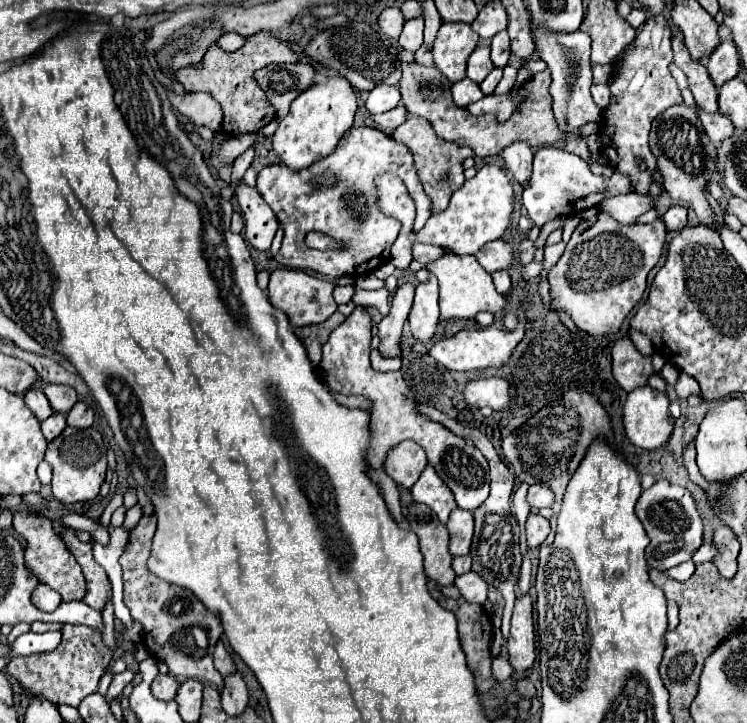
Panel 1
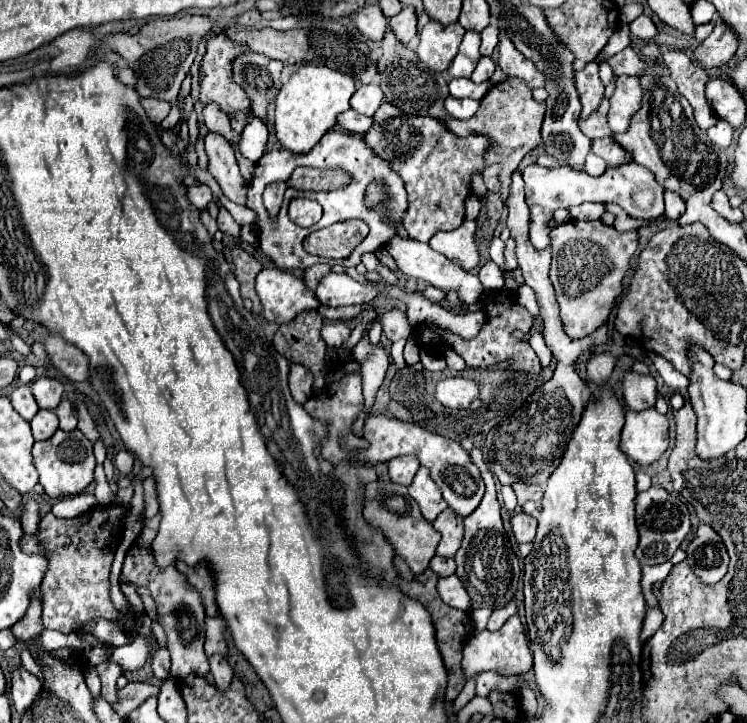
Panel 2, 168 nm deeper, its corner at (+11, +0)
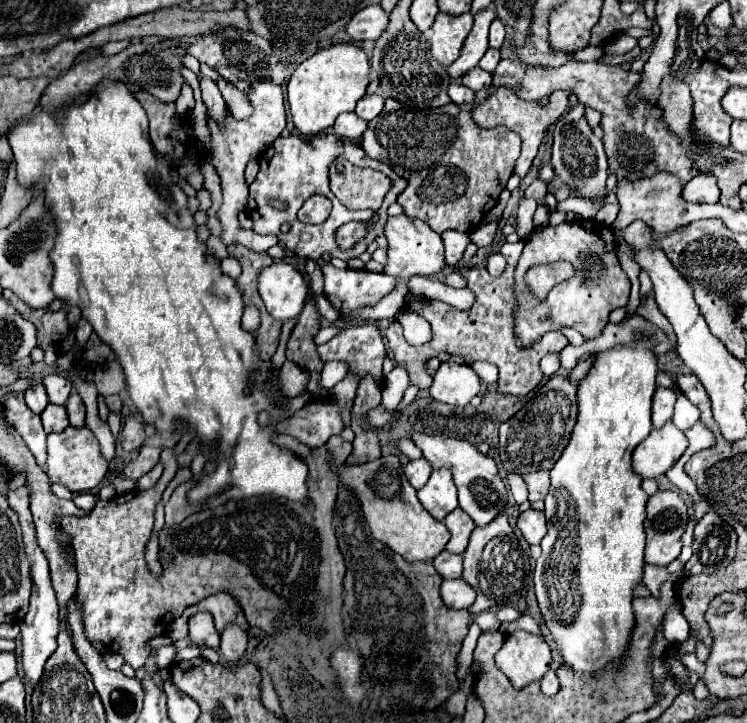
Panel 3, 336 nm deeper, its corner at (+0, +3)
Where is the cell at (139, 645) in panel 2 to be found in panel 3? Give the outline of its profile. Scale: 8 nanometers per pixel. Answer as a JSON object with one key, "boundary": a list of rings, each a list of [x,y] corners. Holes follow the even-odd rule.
{"boundary":[[[162,646],[156,650],[156,664],[158,668],[166,668],[170,666],[170,662],[176,658],[176,648],[172,646]]]}

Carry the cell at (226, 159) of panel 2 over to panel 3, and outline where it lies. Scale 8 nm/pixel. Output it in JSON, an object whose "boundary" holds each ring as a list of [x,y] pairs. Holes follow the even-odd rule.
{"boundary":[[[204,74],[198,76],[198,82],[200,82],[200,90],[202,90],[202,100],[206,104],[206,110],[210,112],[210,116],[216,118],[218,124],[224,122],[226,118],[226,102],[216,86],[216,82]]]}

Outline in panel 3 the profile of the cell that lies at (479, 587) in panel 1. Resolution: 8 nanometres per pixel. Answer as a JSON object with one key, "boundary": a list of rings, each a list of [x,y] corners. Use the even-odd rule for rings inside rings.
{"boundary":[[[458,578],[458,580],[444,580],[440,586],[440,596],[446,606],[470,608],[476,592],[462,578]]]}

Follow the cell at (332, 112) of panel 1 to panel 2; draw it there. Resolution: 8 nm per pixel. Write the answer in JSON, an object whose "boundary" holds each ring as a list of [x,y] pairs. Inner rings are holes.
{"boundary":[[[301,65],[281,87],[275,99],[275,137],[281,143],[281,147],[291,151],[293,155],[309,153],[313,145],[323,137],[323,133],[335,127],[337,115],[349,109],[349,99],[353,93],[355,83],[351,77],[333,71],[325,65]]]}

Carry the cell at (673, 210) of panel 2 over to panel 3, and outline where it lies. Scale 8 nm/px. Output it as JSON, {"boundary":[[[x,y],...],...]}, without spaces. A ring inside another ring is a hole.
{"boundary":[[[698,174],[684,186],[684,200],[688,202],[718,202],[720,188],[716,176],[712,174]]]}

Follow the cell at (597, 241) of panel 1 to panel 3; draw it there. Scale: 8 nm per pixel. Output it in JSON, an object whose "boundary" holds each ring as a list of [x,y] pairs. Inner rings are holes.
{"boundary":[[[594,220],[562,222],[558,226],[548,224],[540,230],[534,230],[526,238],[524,252],[514,272],[516,298],[518,298],[518,306],[514,314],[514,332],[524,346],[534,342],[542,334],[560,328],[574,328],[584,338],[596,338],[608,324],[608,314],[614,308],[624,308],[628,304],[630,280],[622,272],[620,262],[616,258],[614,234],[608,226],[604,226],[604,240],[602,240],[602,228],[596,224],[598,222]],[[558,260],[570,262],[576,268],[576,276],[562,284],[556,284],[550,290],[546,302],[534,300],[534,296],[526,292],[526,282],[524,282],[526,270],[534,264],[552,264]]]}

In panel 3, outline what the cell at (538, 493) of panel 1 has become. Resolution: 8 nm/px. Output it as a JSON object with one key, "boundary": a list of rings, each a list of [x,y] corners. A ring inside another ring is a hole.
{"boundary":[[[538,470],[538,472],[532,472],[532,474],[524,474],[524,480],[528,484],[528,490],[530,490],[530,502],[536,502],[536,500],[544,500],[546,494],[548,494],[548,488],[550,488],[550,476],[546,470]]]}

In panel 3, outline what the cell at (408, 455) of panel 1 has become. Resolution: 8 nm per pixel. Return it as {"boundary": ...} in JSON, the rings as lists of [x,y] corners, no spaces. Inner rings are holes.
{"boundary":[[[420,458],[420,460],[410,460],[410,462],[404,466],[404,472],[406,472],[406,476],[408,476],[408,482],[410,482],[416,490],[420,490],[420,488],[428,482],[428,478],[430,478],[430,474],[432,474],[432,466],[430,466],[428,460],[424,460],[424,458]]]}

